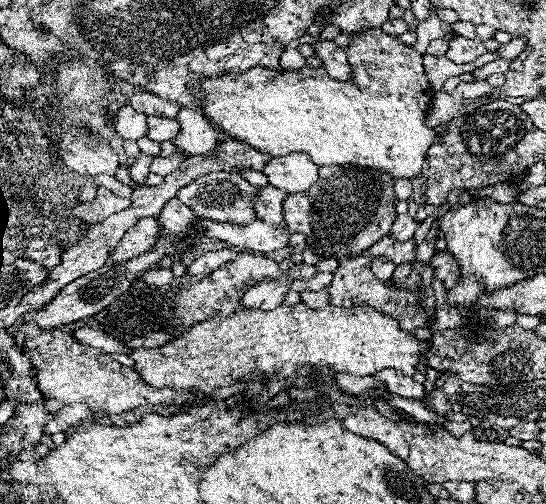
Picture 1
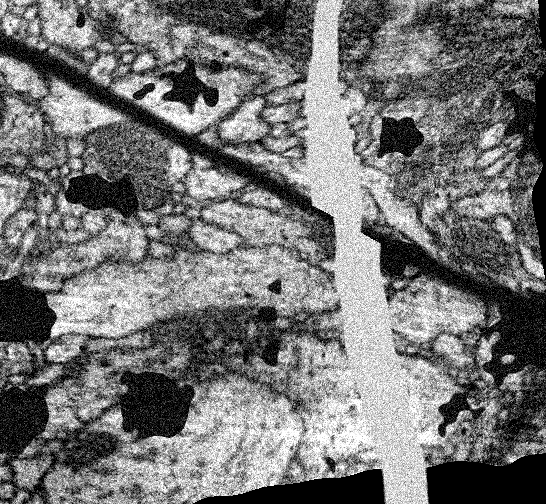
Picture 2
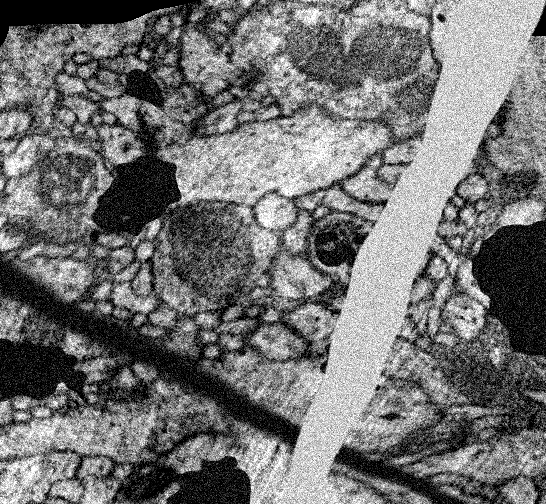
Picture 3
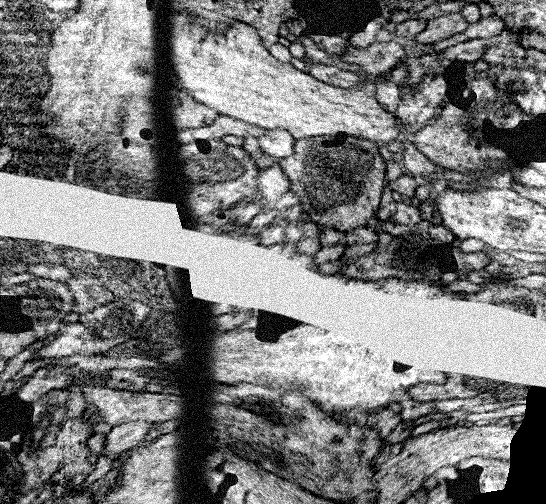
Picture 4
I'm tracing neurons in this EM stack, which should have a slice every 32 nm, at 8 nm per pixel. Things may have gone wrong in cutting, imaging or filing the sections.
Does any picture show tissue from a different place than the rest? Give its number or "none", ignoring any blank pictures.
none

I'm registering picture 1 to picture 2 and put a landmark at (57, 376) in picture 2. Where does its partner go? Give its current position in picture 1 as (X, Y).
(416, 413)

